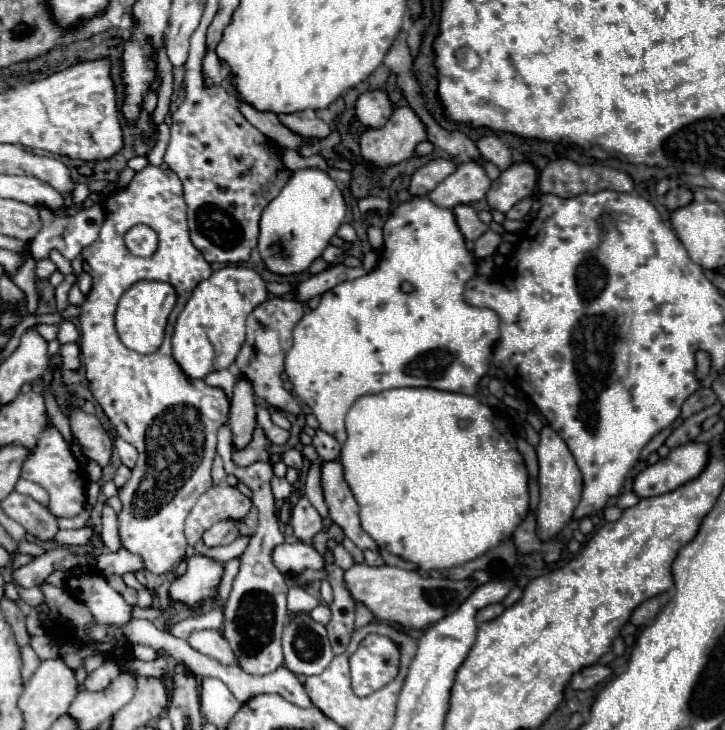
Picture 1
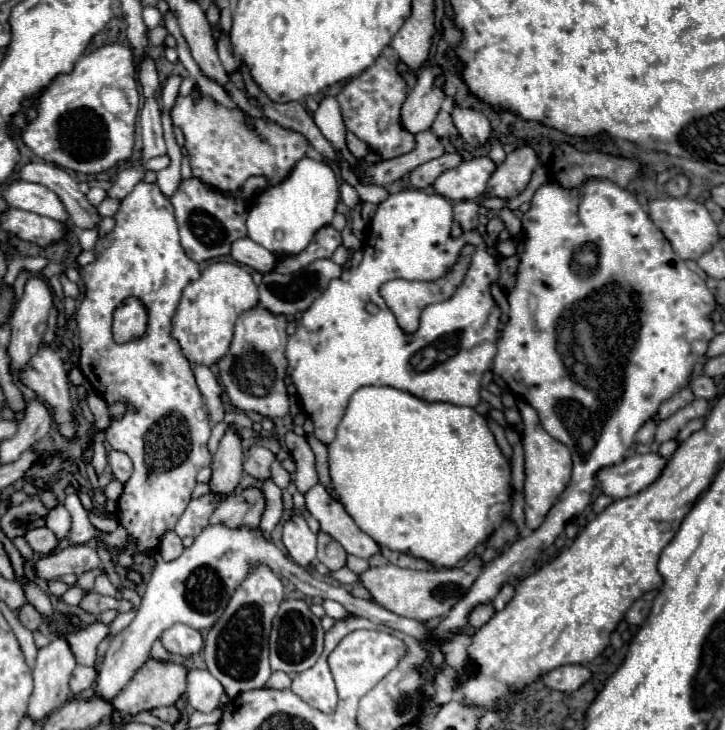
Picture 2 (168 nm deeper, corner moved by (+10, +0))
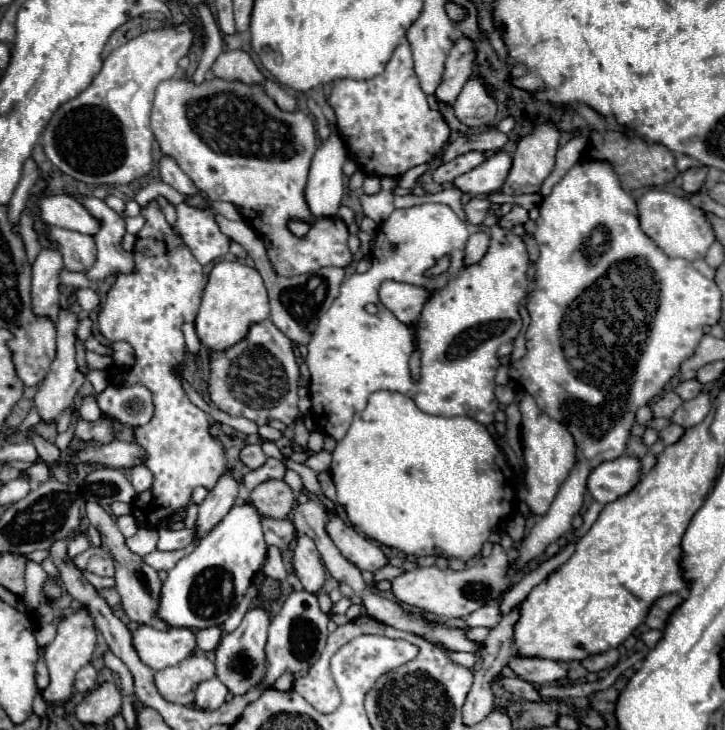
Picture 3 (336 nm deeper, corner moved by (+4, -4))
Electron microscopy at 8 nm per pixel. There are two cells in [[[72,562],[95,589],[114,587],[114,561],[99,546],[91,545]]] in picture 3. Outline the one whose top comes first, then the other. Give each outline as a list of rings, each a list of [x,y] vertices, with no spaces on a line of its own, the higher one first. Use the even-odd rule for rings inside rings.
[[[91,545],[85,552],[79,553],[72,562],[81,571],[92,572],[101,577],[114,577],[114,561],[99,546]]]
[[[82,571],[84,578],[93,585],[95,589],[98,588],[111,588],[114,587],[114,577],[101,577],[92,574],[92,572]]]

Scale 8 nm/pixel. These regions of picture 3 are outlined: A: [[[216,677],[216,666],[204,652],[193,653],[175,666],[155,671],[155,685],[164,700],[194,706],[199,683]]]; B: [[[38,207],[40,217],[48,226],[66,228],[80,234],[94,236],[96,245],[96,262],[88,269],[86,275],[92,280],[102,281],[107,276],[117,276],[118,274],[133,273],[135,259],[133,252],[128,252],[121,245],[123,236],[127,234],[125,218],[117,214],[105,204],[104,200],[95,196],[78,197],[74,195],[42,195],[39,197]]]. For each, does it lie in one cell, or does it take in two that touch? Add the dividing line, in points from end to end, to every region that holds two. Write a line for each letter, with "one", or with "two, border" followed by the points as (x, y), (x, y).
A: one
B: two, border (78, 198), (82, 205), (99, 221), (99, 230), (94, 237)

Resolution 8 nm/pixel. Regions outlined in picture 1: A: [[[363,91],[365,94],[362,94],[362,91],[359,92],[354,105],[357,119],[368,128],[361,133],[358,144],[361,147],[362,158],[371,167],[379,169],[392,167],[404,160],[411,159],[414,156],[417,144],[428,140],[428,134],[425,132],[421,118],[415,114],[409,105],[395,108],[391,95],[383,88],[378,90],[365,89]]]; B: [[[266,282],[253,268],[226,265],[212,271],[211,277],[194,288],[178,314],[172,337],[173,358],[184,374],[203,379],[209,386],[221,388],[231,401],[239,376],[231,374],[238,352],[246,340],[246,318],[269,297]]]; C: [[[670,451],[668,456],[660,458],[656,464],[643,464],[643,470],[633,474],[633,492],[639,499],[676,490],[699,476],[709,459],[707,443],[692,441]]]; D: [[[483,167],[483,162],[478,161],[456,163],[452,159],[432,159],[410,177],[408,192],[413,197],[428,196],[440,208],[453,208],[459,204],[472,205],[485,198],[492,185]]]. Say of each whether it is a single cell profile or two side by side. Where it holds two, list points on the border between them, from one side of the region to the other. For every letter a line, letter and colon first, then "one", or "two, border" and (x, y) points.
A: two, border (395, 108), (381, 127), (371, 127), (368, 129)
B: two, border (230, 369), (214, 369), (201, 378)
C: one
D: two, border (458, 163), (455, 169), (428, 195)

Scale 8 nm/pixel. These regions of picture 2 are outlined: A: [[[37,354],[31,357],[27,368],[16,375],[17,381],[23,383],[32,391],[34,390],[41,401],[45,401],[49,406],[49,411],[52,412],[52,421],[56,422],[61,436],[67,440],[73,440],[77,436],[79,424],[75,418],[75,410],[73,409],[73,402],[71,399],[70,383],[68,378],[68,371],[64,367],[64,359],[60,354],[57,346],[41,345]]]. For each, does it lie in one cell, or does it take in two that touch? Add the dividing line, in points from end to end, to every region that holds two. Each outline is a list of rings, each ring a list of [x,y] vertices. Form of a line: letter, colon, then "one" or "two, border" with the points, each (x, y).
A: one

